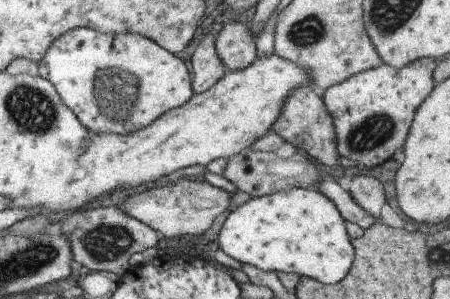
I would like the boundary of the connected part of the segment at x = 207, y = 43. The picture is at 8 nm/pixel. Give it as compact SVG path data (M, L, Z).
M208 33L202 38L192 56L192 90L194 95L212 88L227 71L222 60L218 58L215 42L214 36Z

